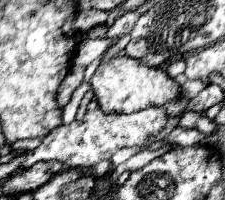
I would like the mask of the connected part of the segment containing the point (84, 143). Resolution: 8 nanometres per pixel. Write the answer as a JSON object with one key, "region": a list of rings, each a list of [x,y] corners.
{"region":[[[93,98],[87,106],[86,117],[82,123],[72,121],[70,125],[56,127],[52,135],[44,137],[40,147],[36,147],[32,153],[28,151],[26,159],[22,161],[22,167],[30,167],[36,161],[58,161],[70,169],[84,169],[84,167],[90,167],[92,161],[110,159],[110,155],[118,149],[144,145],[164,129],[166,121],[168,121],[168,115],[162,109],[154,109],[154,107],[148,107],[130,115],[104,113]]]}

